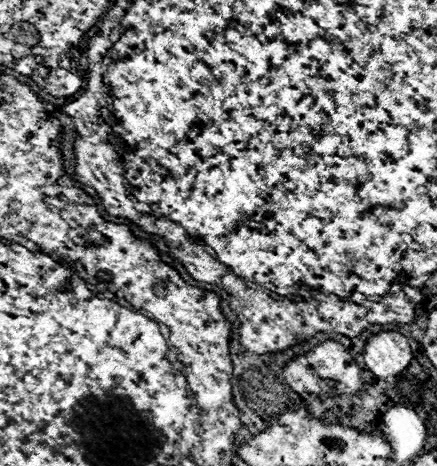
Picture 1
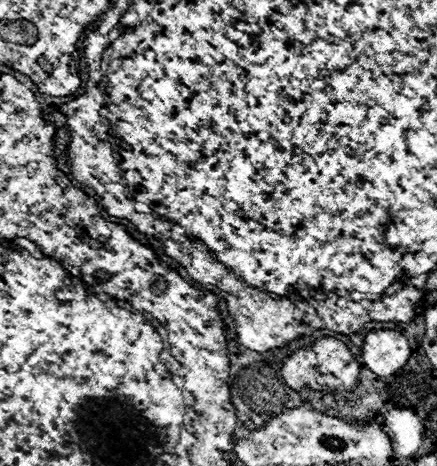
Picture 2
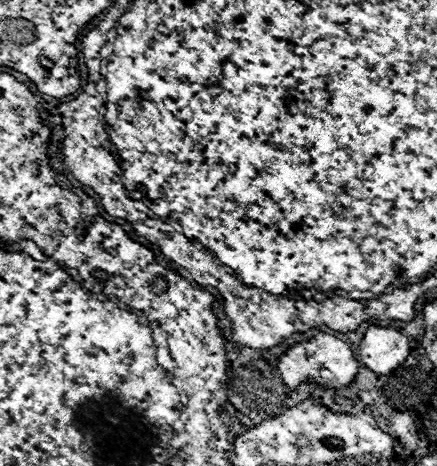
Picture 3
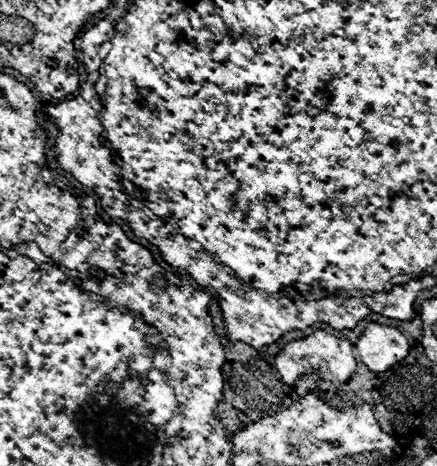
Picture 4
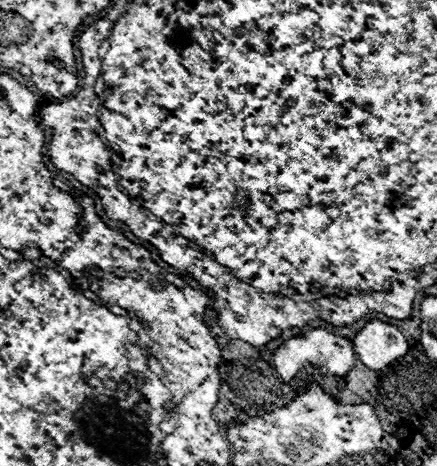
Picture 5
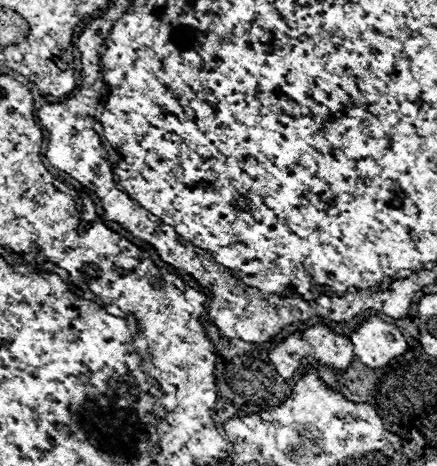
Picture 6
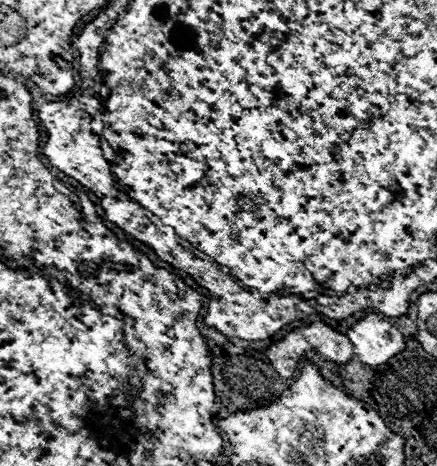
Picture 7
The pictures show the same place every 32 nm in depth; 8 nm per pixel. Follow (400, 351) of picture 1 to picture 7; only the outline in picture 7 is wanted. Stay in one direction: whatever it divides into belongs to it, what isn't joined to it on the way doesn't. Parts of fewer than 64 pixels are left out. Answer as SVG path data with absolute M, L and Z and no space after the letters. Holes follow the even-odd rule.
M368 314L348 328L346 336L354 346L354 354L368 366L378 366L406 348L404 336L378 314Z

